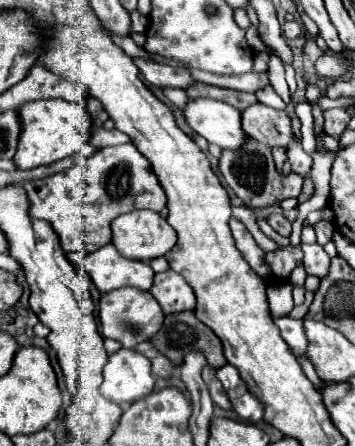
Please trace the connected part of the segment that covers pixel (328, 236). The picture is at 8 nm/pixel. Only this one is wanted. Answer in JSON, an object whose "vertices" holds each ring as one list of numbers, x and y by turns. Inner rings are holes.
{"vertices":[[320,220,320,222,316,222,316,224,314,224,314,230,316,230,316,236,318,236,318,244,320,244,320,246,324,246,326,242,330,242,330,240,332,240,334,224]]}

